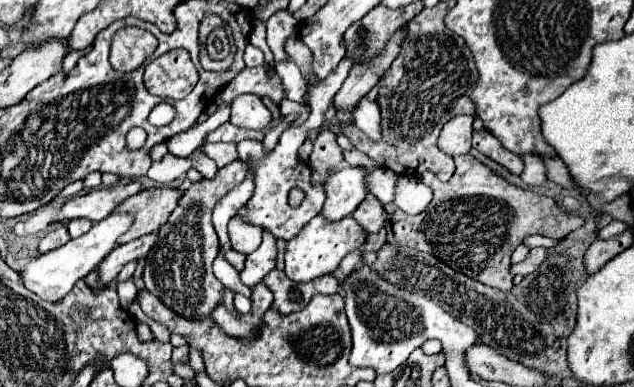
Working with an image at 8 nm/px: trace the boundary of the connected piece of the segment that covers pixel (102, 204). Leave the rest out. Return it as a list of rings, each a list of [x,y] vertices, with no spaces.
[[[140,181],[130,183],[116,183],[112,187],[92,189],[82,195],[74,195],[64,203],[64,207],[58,213],[58,219],[76,219],[76,217],[88,217],[90,221],[98,223],[104,217],[108,217],[124,199],[132,197],[142,189]]]

